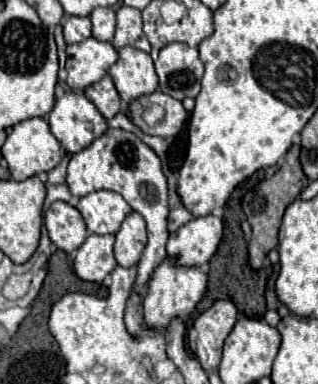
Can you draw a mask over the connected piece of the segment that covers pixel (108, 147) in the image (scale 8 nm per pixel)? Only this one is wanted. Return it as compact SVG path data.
M108 128L100 138L96 138L88 148L84 148L78 154L72 154L68 162L68 176L66 186L70 188L72 196L82 198L96 190L114 190L118 192L132 210L140 212L148 224L148 244L142 252L142 258L138 262L138 278L134 284L134 290L128 298L126 312L124 312L124 324L130 336L138 338L144 332L144 320L142 320L142 300L146 292L146 284L152 278L154 270L164 262L166 254L166 240L168 240L168 186L166 176L162 174L158 156L150 146L146 146L136 134L120 130L120 128Z

